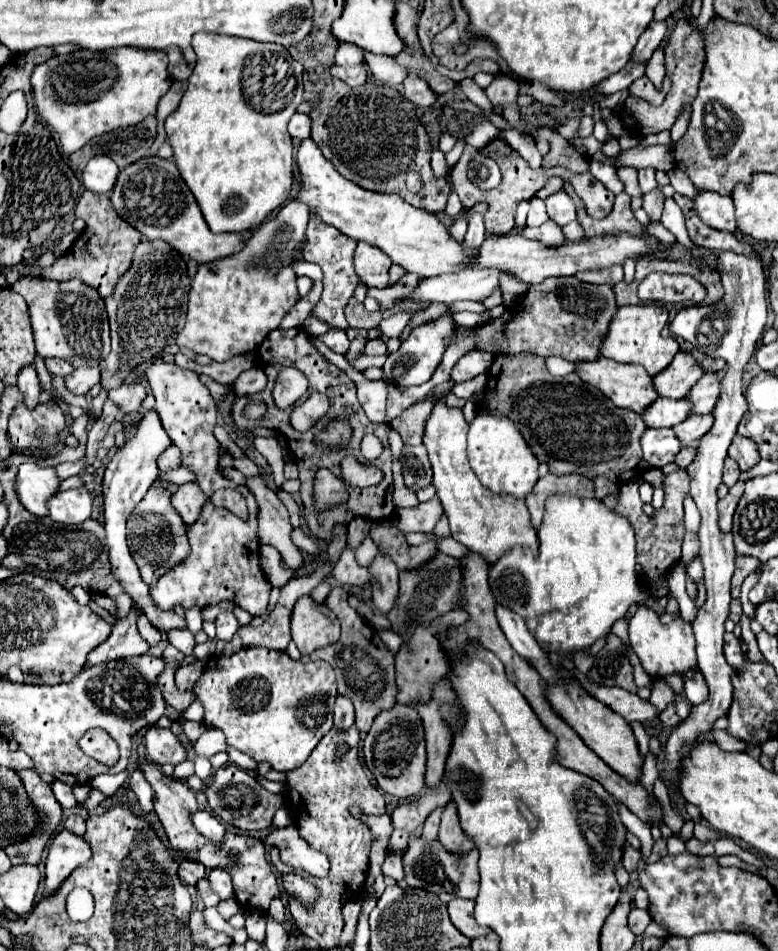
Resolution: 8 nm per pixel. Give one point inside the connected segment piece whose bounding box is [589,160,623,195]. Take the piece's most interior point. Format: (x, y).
(606, 174)

